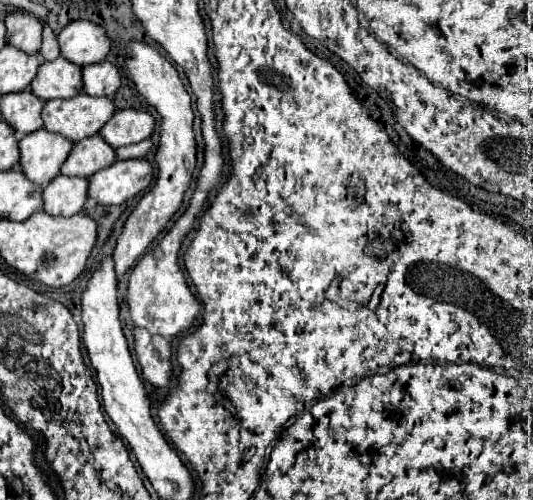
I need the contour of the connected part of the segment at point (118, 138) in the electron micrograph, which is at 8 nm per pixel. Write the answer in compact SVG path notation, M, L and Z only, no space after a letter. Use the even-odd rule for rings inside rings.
M122 109L114 113L114 119L110 119L100 135L112 145L132 145L148 139L154 133L154 117L148 111L136 111L136 109Z

